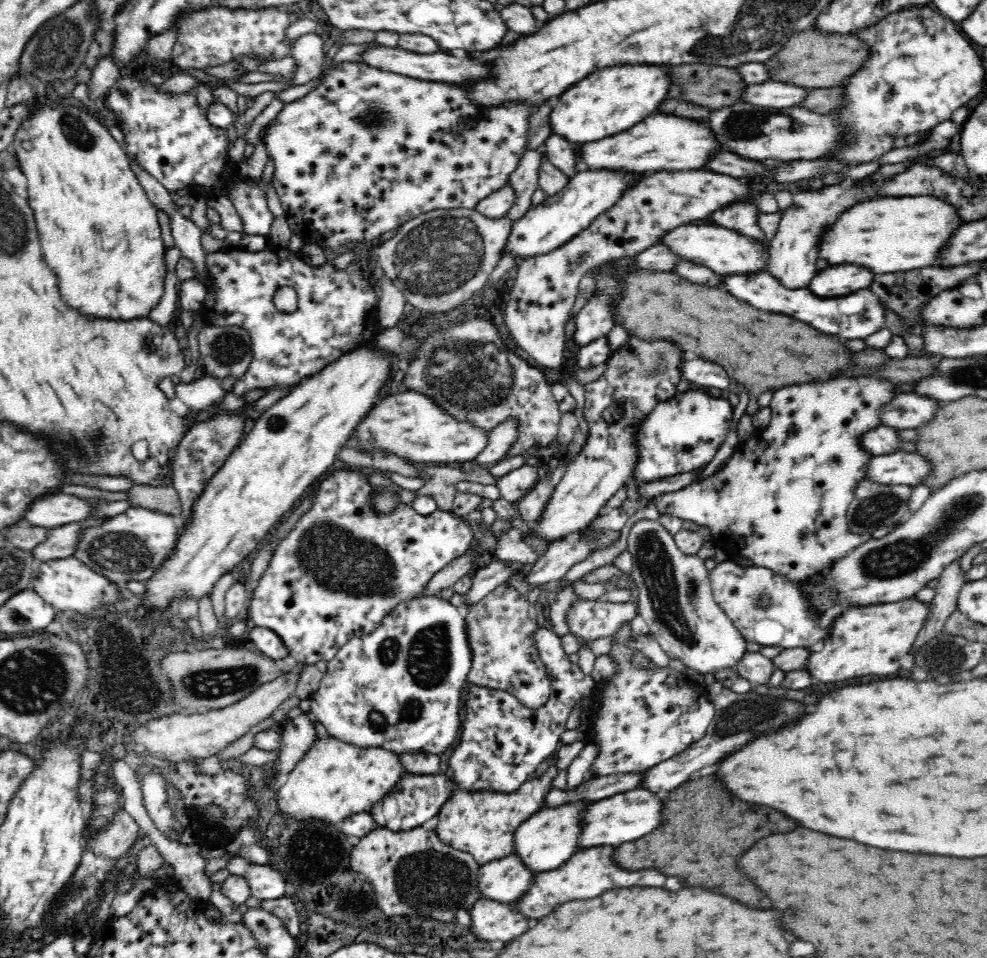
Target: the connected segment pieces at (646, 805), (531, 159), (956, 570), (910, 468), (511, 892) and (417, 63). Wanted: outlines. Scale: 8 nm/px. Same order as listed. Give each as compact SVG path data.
M644 788L622 792L618 796L610 796L606 800L596 801L587 810L588 812L584 814L581 824L584 828L582 836L580 836L580 846L582 848L632 842L632 840L642 838L642 836L646 836L658 828L664 816L662 800L658 800L650 790L644 790Z
M536 148L528 149L520 159L516 170L510 175L509 185L516 191L516 206L512 206L508 217L514 222L524 218L531 208L530 198L539 184L539 168L544 153Z
M956 561L949 564L937 578L936 596L929 603L931 611L914 641L912 656L920 650L920 646L924 646L924 643L936 638L942 632L946 619L957 608L958 594L964 584L962 574L960 564Z
M898 451L873 456L865 478L882 485L906 485L910 488L926 484L930 464L916 452Z
M512 854L483 864L478 871L478 886L486 898L516 904L530 890L536 874Z
M384 45L366 49L362 62L374 68L388 70L388 72L396 72L396 74L404 74L404 76L412 76L412 78L420 78L420 80L434 80L434 82L466 84L466 80L480 80L480 78L490 76L490 66L480 64L478 60L472 60L472 58L456 58L456 56L448 56L444 52L416 54L416 52L408 52L402 48L386 48Z

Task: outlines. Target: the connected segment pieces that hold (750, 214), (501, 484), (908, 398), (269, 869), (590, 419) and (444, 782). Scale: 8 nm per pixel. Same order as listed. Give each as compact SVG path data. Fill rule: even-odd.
M740 202L740 204L732 204L724 210L716 210L712 212L712 220L716 224L722 224L727 230L732 230L742 234L742 236L750 237L758 241L764 241L765 237L757 226L758 212L756 212L756 204L750 202Z
M525 463L505 476L499 477L495 486L500 489L502 498L517 503L526 494L530 494L539 482L538 467Z
M900 393L889 405L881 408L881 422L886 426L902 429L917 429L930 422L940 408L940 402L916 393Z
M231 854L227 869L230 875L245 876L251 888L251 896L260 900L276 900L286 896L286 880L271 864L253 864Z
M628 334L627 337L626 342L614 350L606 360L606 372L598 380L583 384L583 416L589 425L587 438L575 456L566 458L566 472L546 505L542 518L532 526L531 532L535 538L549 540L552 543L554 540L582 531L598 517L598 510L607 504L618 490L625 487L627 480L634 474L635 464L638 462L635 436L643 420L646 420L657 404L667 401L679 392L677 384L683 379L682 352L676 348L676 344L662 339L642 339L633 334Z
M404 773L397 787L388 794L386 804L388 804L388 814L382 812L382 804L378 802L374 804L374 808L370 809L370 814L381 827L386 826L388 830L400 832L400 830L412 830L416 826L422 826L426 820L430 820L435 814L440 812L442 805L456 792L458 788L450 777L450 774L431 774L431 775L415 775L412 773ZM396 804L396 806L390 806Z

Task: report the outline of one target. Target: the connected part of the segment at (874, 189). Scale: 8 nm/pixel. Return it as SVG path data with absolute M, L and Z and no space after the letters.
M869 174L868 176L864 177L862 180L868 180L868 182L876 182L876 184L862 184L862 180L860 180L860 184L856 184L856 186L850 186L850 188L842 188L840 184L832 184L832 186L826 186L826 188L822 188L822 190L808 190L806 192L800 192L800 194L793 194L793 200L792 206L784 212L784 215L781 217L780 226L778 226L778 231L776 232L776 235L774 238L772 238L772 241L770 242L770 246L768 247L768 251L770 251L769 256L769 263L768 263L768 271L771 276L774 276L784 287L792 290L796 290L798 288L807 288L810 285L810 280L816 276L816 272L818 272L818 268L816 268L816 262L818 262L818 240L820 240L820 234L826 230L826 228L830 228L836 220L838 220L838 216L842 214L842 212L846 212L846 208L852 208L852 206L856 206L858 202L866 202L866 200L876 200L878 198L878 182L884 182L878 181L877 179L872 178L872 174Z

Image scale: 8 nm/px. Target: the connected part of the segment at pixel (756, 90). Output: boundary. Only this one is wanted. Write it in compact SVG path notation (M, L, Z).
M766 81L748 85L745 88L743 102L768 108L790 108L803 106L808 89L780 81Z

